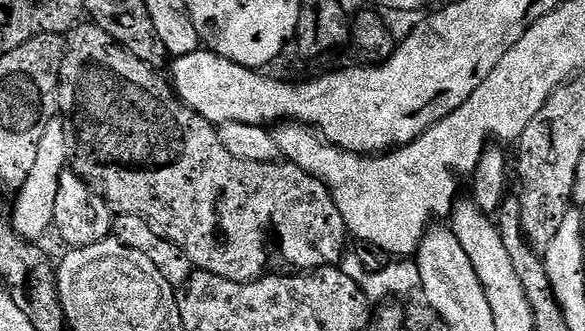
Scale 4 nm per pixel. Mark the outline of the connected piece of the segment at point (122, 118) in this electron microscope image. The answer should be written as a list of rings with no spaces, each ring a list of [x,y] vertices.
[[[93,22],[83,23],[77,28],[71,28],[64,36],[62,50],[62,65],[58,71],[58,106],[60,119],[64,126],[64,134],[68,142],[69,167],[83,180],[89,182],[106,199],[111,209],[128,216],[144,216],[160,229],[176,246],[180,246],[188,254],[191,265],[195,269],[211,272],[220,278],[228,278],[232,282],[248,284],[251,280],[259,279],[267,271],[266,268],[266,231],[271,228],[278,244],[282,247],[282,256],[291,264],[294,270],[313,270],[334,266],[341,261],[347,251],[346,240],[348,233],[344,226],[344,218],[340,218],[340,210],[336,210],[336,202],[332,202],[332,194],[326,189],[326,184],[320,182],[312,174],[300,170],[300,166],[291,162],[252,162],[232,158],[224,146],[220,146],[218,129],[200,114],[193,112],[183,100],[178,98],[177,92],[165,79],[161,80],[149,63],[136,58],[131,52],[117,44],[104,29]]]

